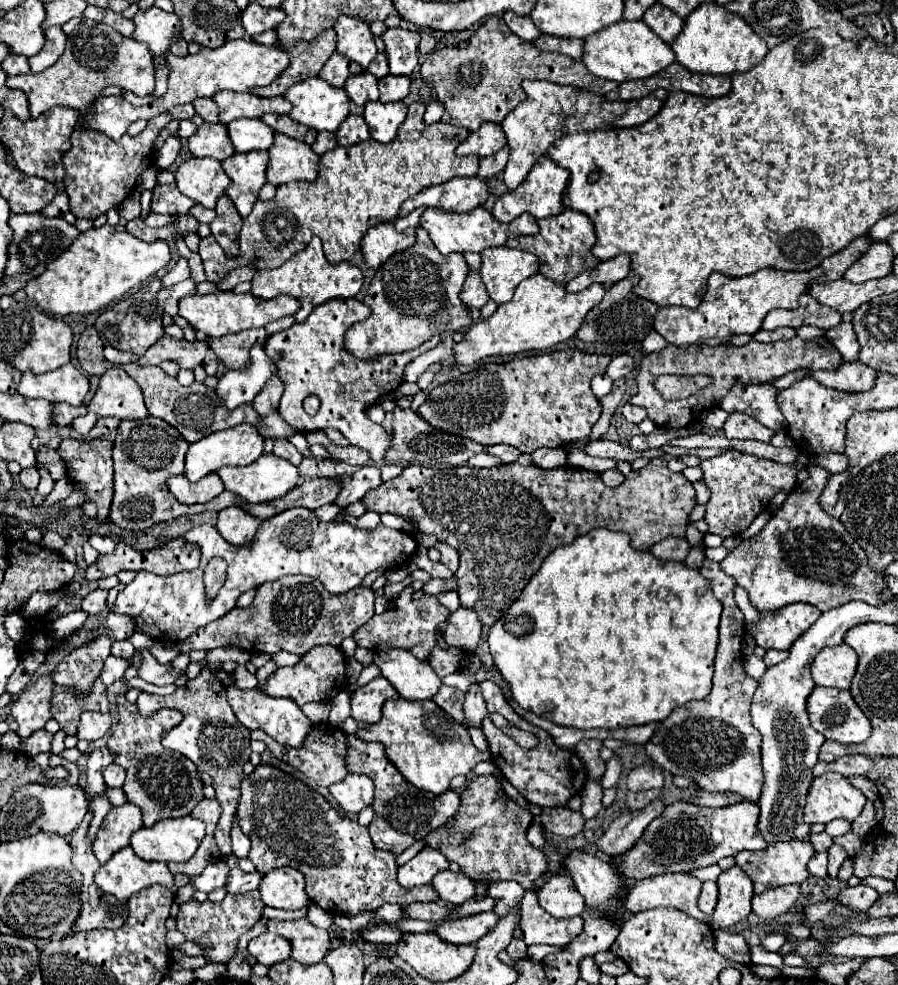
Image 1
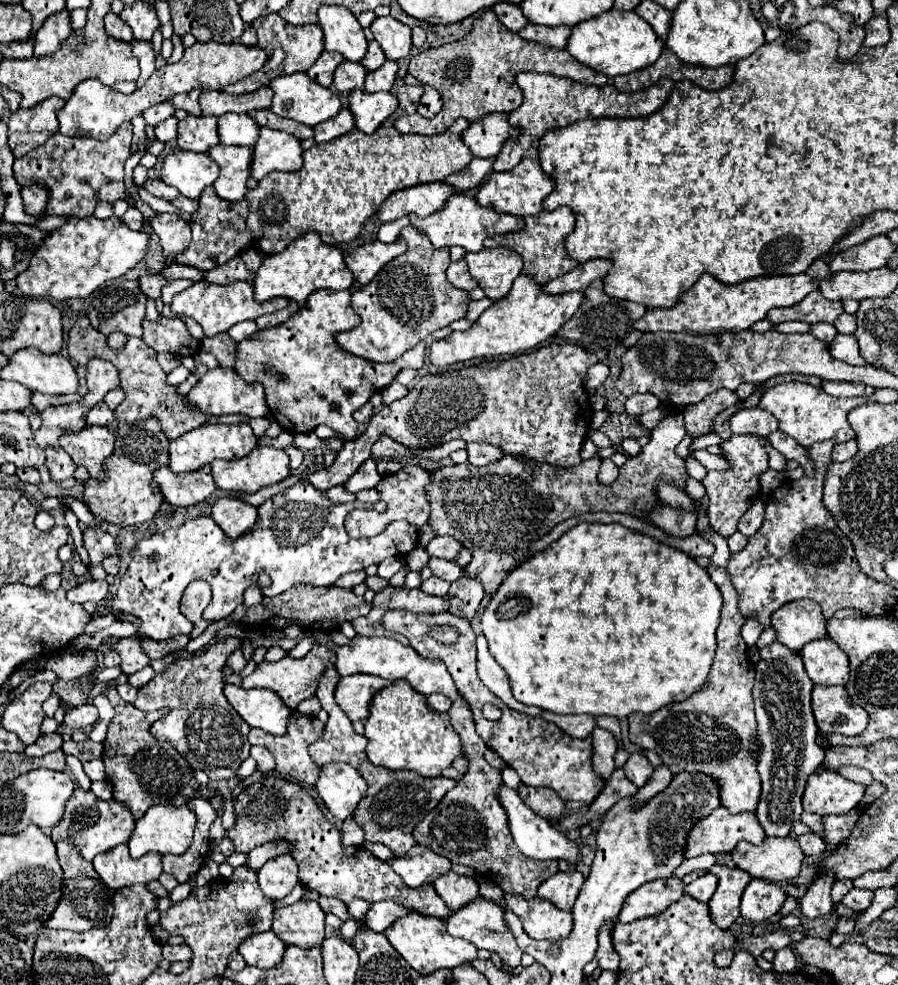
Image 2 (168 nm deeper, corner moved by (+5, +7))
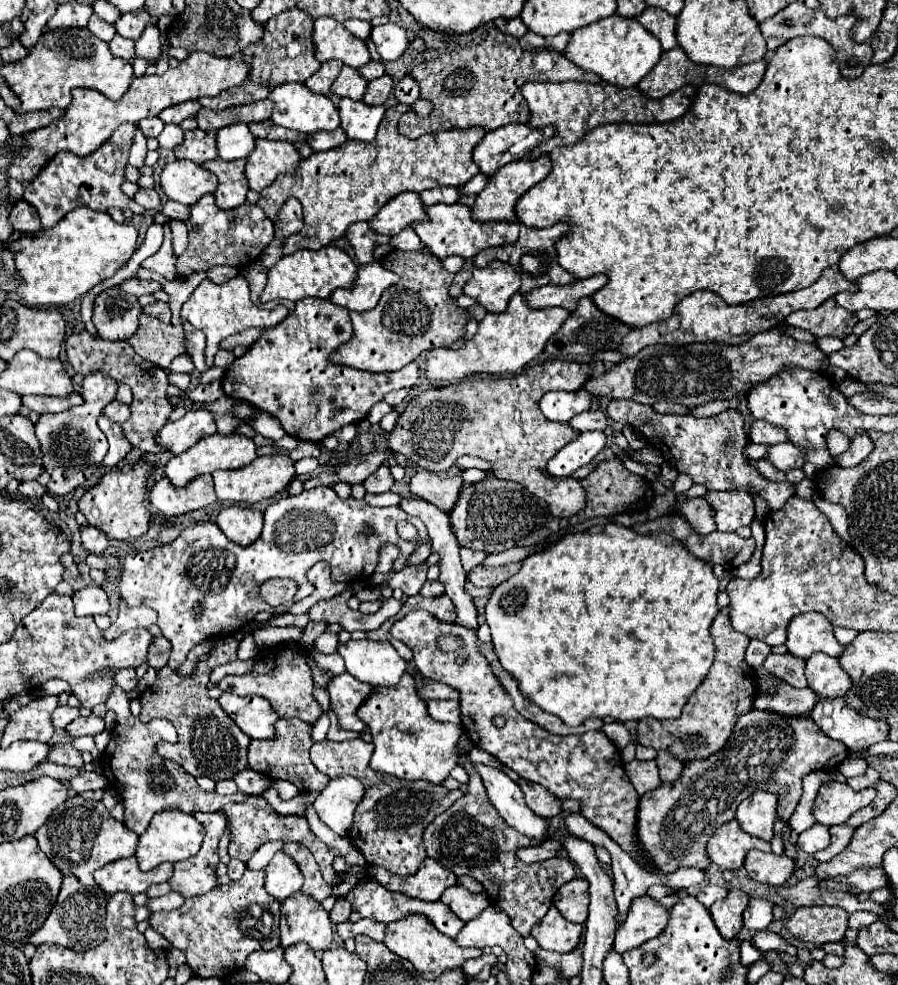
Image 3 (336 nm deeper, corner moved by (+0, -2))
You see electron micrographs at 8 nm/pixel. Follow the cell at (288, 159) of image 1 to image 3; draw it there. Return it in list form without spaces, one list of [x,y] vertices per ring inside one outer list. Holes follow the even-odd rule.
[[[257,140],[245,164],[245,176],[249,180],[249,188],[261,192],[277,178],[277,174],[293,172],[299,160],[301,154],[289,142]]]

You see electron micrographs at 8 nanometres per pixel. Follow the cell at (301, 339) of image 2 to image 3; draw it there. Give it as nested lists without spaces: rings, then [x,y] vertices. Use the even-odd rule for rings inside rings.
[[[305,298],[301,302],[295,302],[295,310],[289,312],[289,316],[279,322],[273,328],[265,328],[261,338],[249,346],[249,350],[241,356],[235,358],[235,364],[231,364],[225,370],[225,376],[221,380],[223,392],[233,398],[247,402],[263,412],[269,412],[271,416],[279,418],[283,430],[297,440],[307,440],[307,442],[321,442],[325,436],[333,434],[335,430],[343,428],[345,424],[355,424],[367,418],[369,410],[373,404],[383,400],[383,396],[391,390],[401,390],[401,388],[411,388],[415,386],[417,378],[421,376],[421,370],[415,362],[409,366],[393,372],[393,374],[365,374],[347,366],[337,366],[329,362],[329,354],[337,350],[347,338],[351,336],[353,328],[349,322],[349,312],[341,306],[335,306],[329,300],[317,300],[317,298]]]

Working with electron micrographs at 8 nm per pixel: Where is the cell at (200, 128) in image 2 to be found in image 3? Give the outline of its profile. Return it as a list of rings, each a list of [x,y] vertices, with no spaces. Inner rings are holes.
[[[199,128],[193,132],[185,132],[183,144],[175,148],[175,158],[191,160],[195,164],[203,164],[207,160],[217,158],[215,136],[217,132],[203,132]]]

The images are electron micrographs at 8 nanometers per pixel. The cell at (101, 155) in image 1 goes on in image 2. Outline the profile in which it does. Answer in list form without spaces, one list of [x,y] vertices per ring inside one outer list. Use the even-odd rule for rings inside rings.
[[[124,123],[108,141],[96,141],[92,137],[66,137],[56,133],[48,143],[36,147],[28,157],[14,161],[14,175],[20,185],[42,183],[50,189],[48,215],[76,215],[88,217],[94,213],[98,201],[114,203],[126,197],[124,163],[130,157],[132,123]]]

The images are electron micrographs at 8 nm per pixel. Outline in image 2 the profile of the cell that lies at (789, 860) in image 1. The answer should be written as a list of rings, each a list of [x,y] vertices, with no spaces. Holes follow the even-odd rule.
[[[766,837],[760,845],[740,841],[730,853],[736,867],[764,881],[788,881],[800,873],[804,853],[794,837]]]

